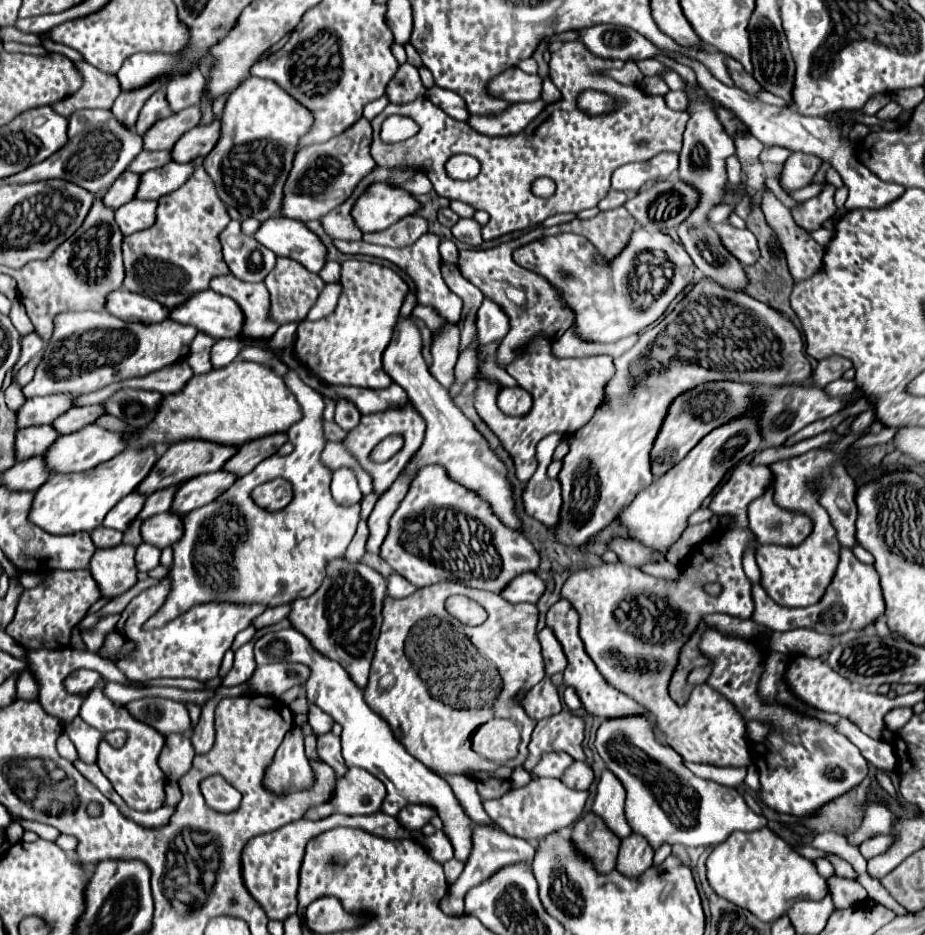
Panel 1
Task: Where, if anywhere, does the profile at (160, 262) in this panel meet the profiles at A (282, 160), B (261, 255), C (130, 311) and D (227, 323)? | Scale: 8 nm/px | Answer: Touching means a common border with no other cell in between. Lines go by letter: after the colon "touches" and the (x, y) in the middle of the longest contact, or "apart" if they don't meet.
A: touches (214, 185)
B: touches (221, 248)
C: touches (147, 296)
D: touches (188, 298)

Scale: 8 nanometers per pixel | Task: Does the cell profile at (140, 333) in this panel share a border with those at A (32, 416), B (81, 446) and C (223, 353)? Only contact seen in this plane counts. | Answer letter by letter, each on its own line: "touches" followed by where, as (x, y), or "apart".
A: touches (51, 394)
B: apart
C: apart

